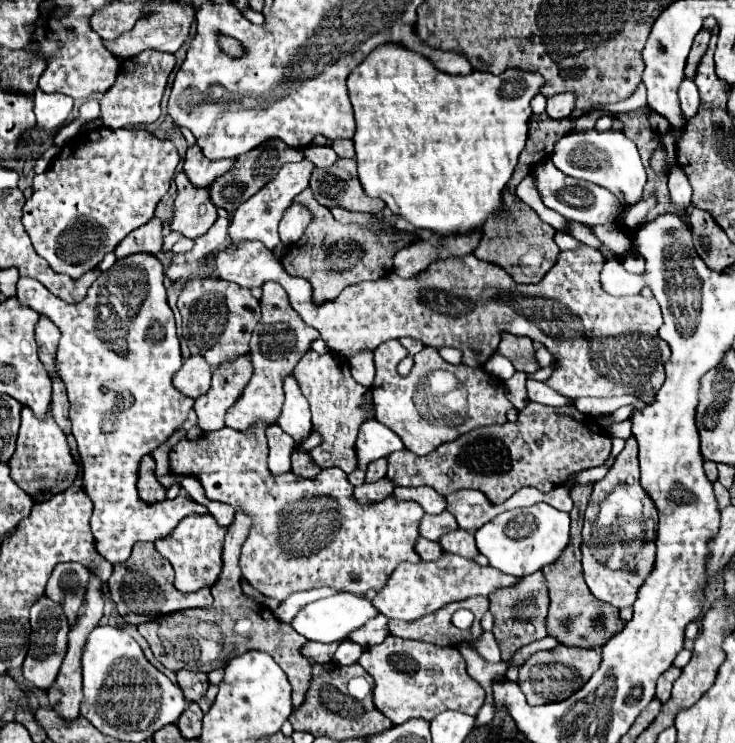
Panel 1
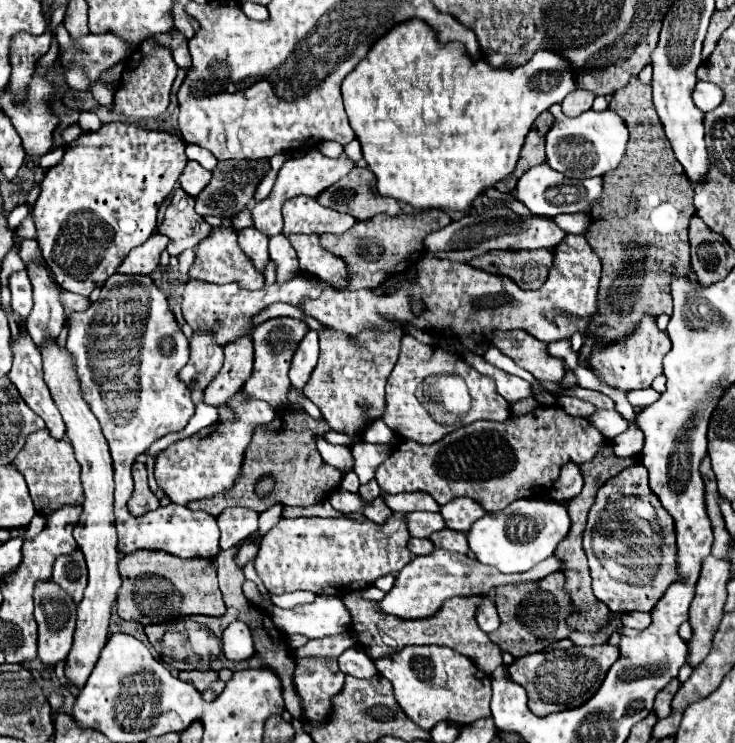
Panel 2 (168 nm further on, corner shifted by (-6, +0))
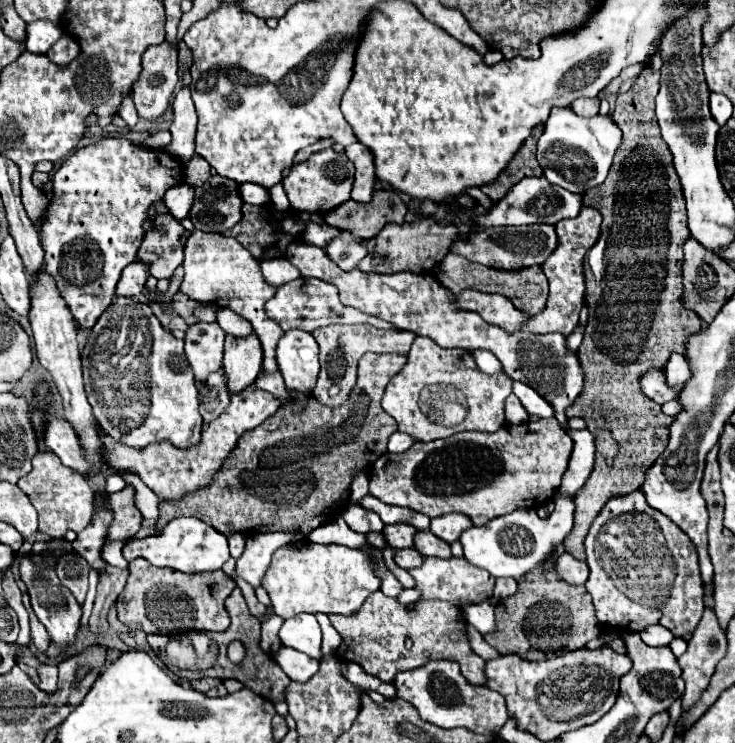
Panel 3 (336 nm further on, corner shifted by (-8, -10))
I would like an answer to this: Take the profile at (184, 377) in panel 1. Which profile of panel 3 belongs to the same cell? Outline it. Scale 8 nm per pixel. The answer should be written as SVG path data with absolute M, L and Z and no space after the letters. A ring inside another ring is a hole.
M194 323L186 331L186 357L194 371L198 387L208 379L210 373L222 369L226 333L218 323Z

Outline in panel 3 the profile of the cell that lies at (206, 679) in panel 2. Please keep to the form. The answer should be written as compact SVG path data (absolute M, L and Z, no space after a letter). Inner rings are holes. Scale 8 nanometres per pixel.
M198 679L198 681L190 681L190 685L192 685L192 683L194 683L194 687L192 687L192 689L200 691L200 693L208 693L212 687L222 685L222 681L220 681L220 679Z

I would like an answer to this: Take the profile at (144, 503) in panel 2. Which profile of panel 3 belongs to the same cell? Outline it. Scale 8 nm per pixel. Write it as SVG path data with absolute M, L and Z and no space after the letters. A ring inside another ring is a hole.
M126 485L122 491L110 495L110 507L114 509L114 521L108 529L108 541L126 541L136 537L142 527L142 513L134 505L134 487Z

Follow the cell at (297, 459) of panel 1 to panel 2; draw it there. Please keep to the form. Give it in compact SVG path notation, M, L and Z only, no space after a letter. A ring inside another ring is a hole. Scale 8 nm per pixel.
M282 407L276 411L274 421L268 427L260 427L254 431L252 441L244 453L244 463L242 463L242 473L236 479L236 483L226 489L224 493L206 499L206 509L212 513L222 513L226 507L248 507L254 509L256 513L264 513L268 507L274 503L280 505L314 505L320 501L326 501L342 481L342 473L336 471L336 467L324 463L316 449L316 439L324 437L332 427L320 417L314 419L308 413L298 413L292 407ZM272 475L274 477L274 489L266 497L258 497L254 493L256 483L264 477Z

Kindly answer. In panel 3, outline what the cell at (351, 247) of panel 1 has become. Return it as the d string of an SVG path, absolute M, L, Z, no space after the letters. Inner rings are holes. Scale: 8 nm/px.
M420 219L414 223L388 223L378 237L362 241L368 249L366 259L358 263L360 271L372 273L398 273L398 271L414 271L414 273L430 273L430 269L448 255L448 245L458 237L458 229L454 225L438 225L434 219Z

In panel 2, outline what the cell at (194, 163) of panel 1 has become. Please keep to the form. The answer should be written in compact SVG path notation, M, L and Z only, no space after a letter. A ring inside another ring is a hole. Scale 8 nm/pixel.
M188 161L184 173L180 175L180 189L184 189L190 197L196 197L196 193L200 193L200 189L208 183L208 177L212 177L210 171L206 171L200 163Z

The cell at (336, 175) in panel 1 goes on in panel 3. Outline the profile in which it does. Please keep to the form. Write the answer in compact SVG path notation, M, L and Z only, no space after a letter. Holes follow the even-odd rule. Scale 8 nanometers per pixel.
M374 191L374 199L370 203L354 203L348 199L346 203L334 207L324 215L328 225L346 229L360 239L376 237L386 223L402 223L406 215L406 205L402 203L396 191Z

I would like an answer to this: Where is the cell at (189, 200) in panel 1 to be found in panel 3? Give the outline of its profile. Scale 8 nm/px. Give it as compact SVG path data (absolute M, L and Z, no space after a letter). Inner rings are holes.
M184 225L176 231L160 231L152 229L146 233L140 249L138 249L138 259L152 263L150 265L150 275L156 279L172 277L178 265L184 261L184 247L182 247L182 235L184 235Z

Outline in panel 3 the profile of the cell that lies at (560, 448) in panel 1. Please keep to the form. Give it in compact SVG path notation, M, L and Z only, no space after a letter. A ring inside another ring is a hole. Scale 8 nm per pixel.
M552 417L518 427L504 425L494 433L462 431L430 443L416 441L404 453L384 453L372 465L370 493L388 505L420 511L428 517L464 513L474 525L512 513L520 507L540 509L548 505L564 475L574 441Z

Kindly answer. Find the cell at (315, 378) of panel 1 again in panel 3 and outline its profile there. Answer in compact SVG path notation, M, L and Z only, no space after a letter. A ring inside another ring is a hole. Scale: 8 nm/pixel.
M328 325L312 331L312 335L320 345L320 367L322 367L312 397L328 407L340 407L342 403L346 403L352 387L356 385L358 359L364 353L372 351L372 353L408 355L410 343L416 337L410 331L382 331L372 325Z

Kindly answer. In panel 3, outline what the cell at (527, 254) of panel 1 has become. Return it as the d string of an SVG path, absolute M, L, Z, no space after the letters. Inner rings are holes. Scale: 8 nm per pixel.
M448 253L446 259L440 263L440 283L444 287L448 287L452 293L456 291L462 291L462 289L478 289L478 291L484 291L484 293L500 293L500 295L506 295L514 307L534 315L538 311L544 309L546 305L546 297L548 297L548 279L542 271L540 265L534 265L534 267L524 267L524 269L518 269L518 271L502 271L502 269L492 269L492 267L484 267L484 265L478 265L478 263L470 263L466 259L462 259L460 255L454 255L454 253Z

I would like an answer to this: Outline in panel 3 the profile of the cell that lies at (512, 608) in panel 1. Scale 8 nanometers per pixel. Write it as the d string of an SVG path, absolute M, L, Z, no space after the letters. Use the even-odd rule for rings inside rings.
M538 569L518 581L518 591L496 605L496 631L484 635L500 655L520 655L526 661L554 659L568 651L584 647L600 635L602 627L594 615L592 597L584 585L574 587L556 579L554 571L546 575Z

